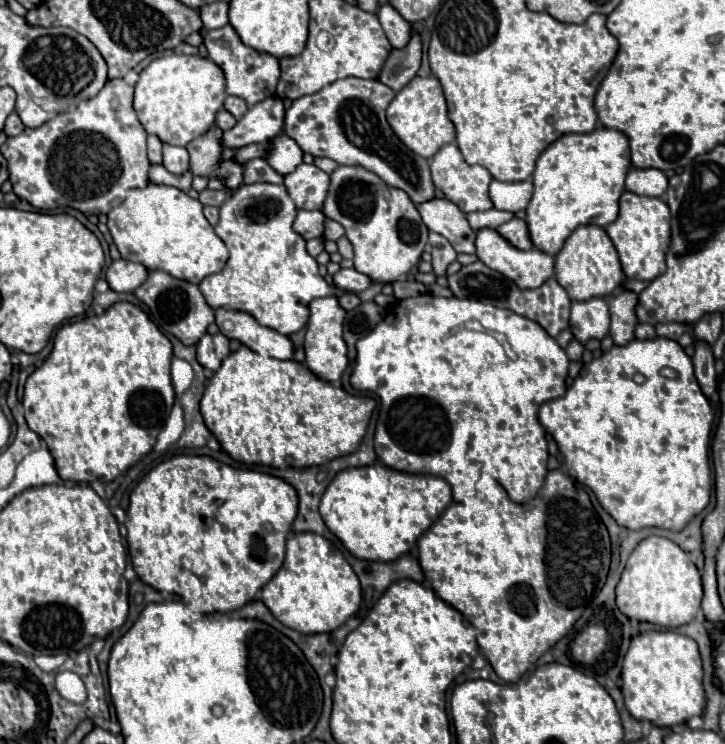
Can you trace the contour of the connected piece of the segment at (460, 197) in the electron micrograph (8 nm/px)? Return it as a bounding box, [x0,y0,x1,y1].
[430,144,493,212]

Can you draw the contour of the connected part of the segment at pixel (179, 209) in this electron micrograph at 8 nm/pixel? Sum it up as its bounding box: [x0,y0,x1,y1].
[107,182,229,284]

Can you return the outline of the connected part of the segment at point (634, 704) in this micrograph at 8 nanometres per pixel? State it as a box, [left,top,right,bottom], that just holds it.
[623,630,705,726]

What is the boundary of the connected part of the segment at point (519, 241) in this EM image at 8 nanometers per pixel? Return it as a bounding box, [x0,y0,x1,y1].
[497,218,533,250]

